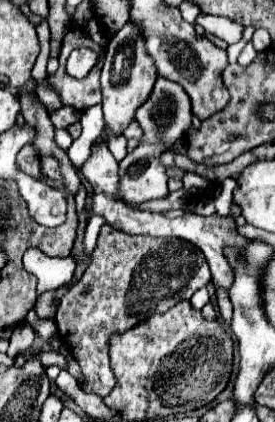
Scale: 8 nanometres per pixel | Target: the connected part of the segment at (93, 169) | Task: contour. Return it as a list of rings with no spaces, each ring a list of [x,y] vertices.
[[[108,131],[102,133],[102,141],[90,147],[90,157],[84,161],[80,173],[98,193],[116,193],[118,187],[118,161],[108,149]]]

